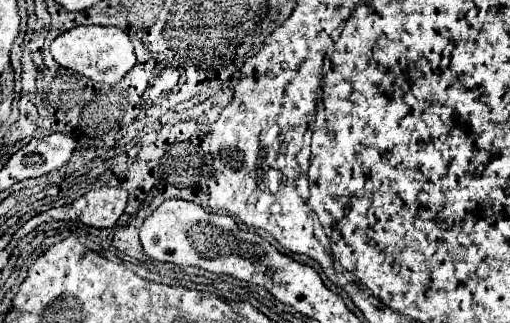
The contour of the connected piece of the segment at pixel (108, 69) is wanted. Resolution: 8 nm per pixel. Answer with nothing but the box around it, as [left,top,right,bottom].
[51,25,137,85]

